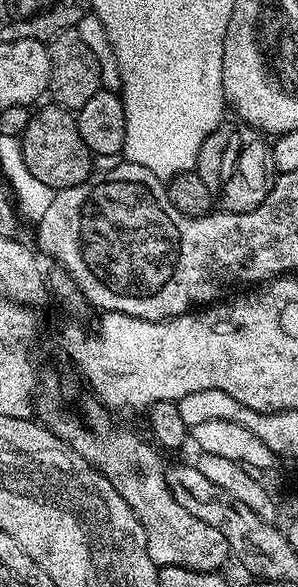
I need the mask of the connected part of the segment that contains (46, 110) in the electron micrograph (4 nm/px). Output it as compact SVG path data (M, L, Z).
M47 106L32 111L32 119L19 136L20 148L26 167L42 181L42 185L50 185L53 192L65 191L82 185L93 175L94 156L86 141L82 141L82 133L78 133L75 114L64 107Z

